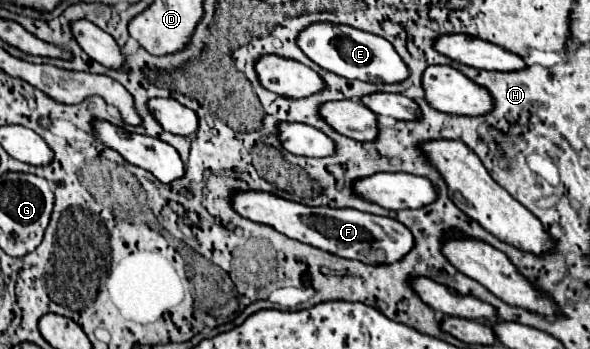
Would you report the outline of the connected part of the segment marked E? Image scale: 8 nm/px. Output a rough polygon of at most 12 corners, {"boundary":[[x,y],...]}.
{"boundary":[[313,22],[295,44],[323,70],[401,82],[389,40],[347,24]]}

